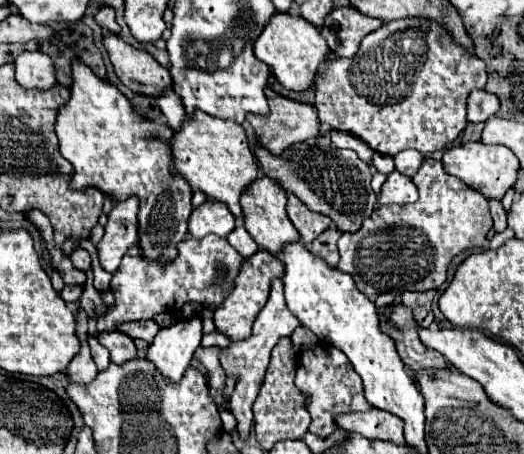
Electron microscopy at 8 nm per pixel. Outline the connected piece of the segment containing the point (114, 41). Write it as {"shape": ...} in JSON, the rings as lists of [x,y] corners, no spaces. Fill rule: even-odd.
{"shape":[[[105,34],[103,40],[115,74],[137,94],[159,98],[163,90],[173,86],[169,68],[161,66],[149,52],[125,44],[117,34]]]}

